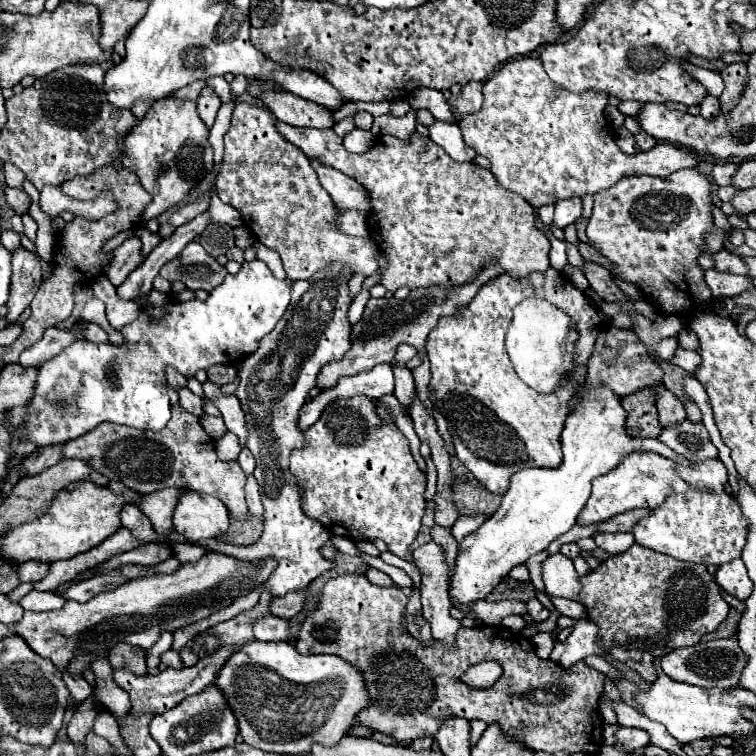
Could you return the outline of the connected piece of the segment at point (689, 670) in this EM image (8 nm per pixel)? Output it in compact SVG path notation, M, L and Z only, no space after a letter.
M732 636L726 640L708 640L688 648L678 648L660 658L660 668L668 678L676 682L686 682L700 688L736 688L744 660L744 652L736 644L736 636Z

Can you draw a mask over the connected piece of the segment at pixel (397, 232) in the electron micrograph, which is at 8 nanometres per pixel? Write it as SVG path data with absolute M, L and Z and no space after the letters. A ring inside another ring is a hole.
M278 122L278 132L298 146L308 158L316 158L320 164L340 170L342 174L358 180L368 192L372 200L372 214L368 216L368 232L376 240L382 256L386 258L386 268L380 272L380 284L396 292L406 286L410 290L438 286L444 292L454 292L464 284L472 282L484 266L500 264L504 274L514 280L522 280L532 272L548 270L548 250L550 240L544 236L540 228L536 228L536 212L534 208L520 200L520 196L512 196L512 192L504 192L496 178L488 168L482 168L474 162L454 162L440 146L436 146L428 136L412 132L408 140L400 140L392 134L380 136L378 142L364 154L350 154L342 146L342 138L336 136L332 128L316 130L316 128L296 128L284 122Z

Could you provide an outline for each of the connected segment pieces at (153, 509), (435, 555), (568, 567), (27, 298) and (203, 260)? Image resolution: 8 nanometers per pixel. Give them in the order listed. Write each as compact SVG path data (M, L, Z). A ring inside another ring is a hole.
M166 488L166 490L152 492L152 494L142 494L142 500L138 504L140 512L146 514L148 520L152 522L154 532L164 540L170 538L170 534L174 532L172 516L174 516L174 508L180 496L182 496L182 490Z
M426 542L414 552L416 566L422 570L422 614L432 626L432 636L440 640L454 640L460 622L450 616L450 596L448 596L448 568L444 562L442 548L436 542Z
M554 554L542 562L542 580L550 596L576 600L580 592L580 582L574 564L564 554Z
M18 248L12 252L12 284L10 284L10 298L8 298L8 314L6 322L14 324L24 308L32 302L38 286L42 284L42 272L36 256L26 248Z
M192 240L176 260L170 260L168 264L164 264L164 268L160 270L160 276L168 280L180 280L190 290L202 288L210 292L212 288L224 282L228 272L222 264L218 264L216 258L212 258L202 248L200 242Z

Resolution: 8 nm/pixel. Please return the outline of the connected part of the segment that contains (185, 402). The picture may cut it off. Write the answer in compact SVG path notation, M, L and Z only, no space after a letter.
M188 388L178 390L178 394L180 394L180 406L182 406L186 412L190 412L190 414L194 414L194 416L198 416L198 418L204 414L204 412L202 412L202 398L200 398L200 396L192 394Z

